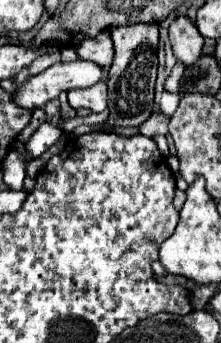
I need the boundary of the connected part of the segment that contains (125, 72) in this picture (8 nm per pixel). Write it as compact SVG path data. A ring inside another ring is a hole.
M132 24L112 28L112 42L116 48L114 62L108 70L108 124L114 128L140 126L154 110L154 84L158 70L158 24Z

